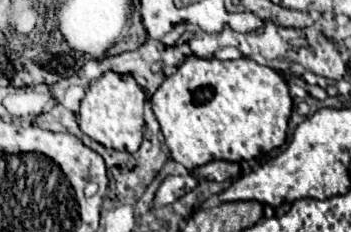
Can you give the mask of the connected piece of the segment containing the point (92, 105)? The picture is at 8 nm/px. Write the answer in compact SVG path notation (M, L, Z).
M103 73L99 79L91 83L87 89L81 111L79 111L79 127L85 135L89 135L93 141L117 149L117 151L129 151L135 153L143 139L143 105L145 105L145 91L135 83L131 75L119 75L119 73Z

